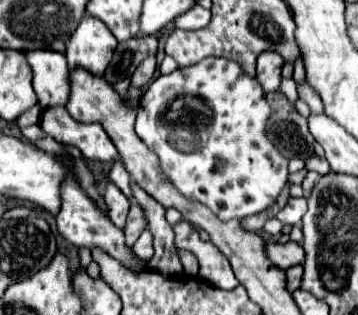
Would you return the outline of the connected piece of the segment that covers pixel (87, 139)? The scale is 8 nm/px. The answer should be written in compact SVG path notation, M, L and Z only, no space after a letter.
M63 107L45 109L39 121L41 129L55 137L59 143L81 149L85 159L111 161L117 157L117 149L105 129L99 123L79 123Z

